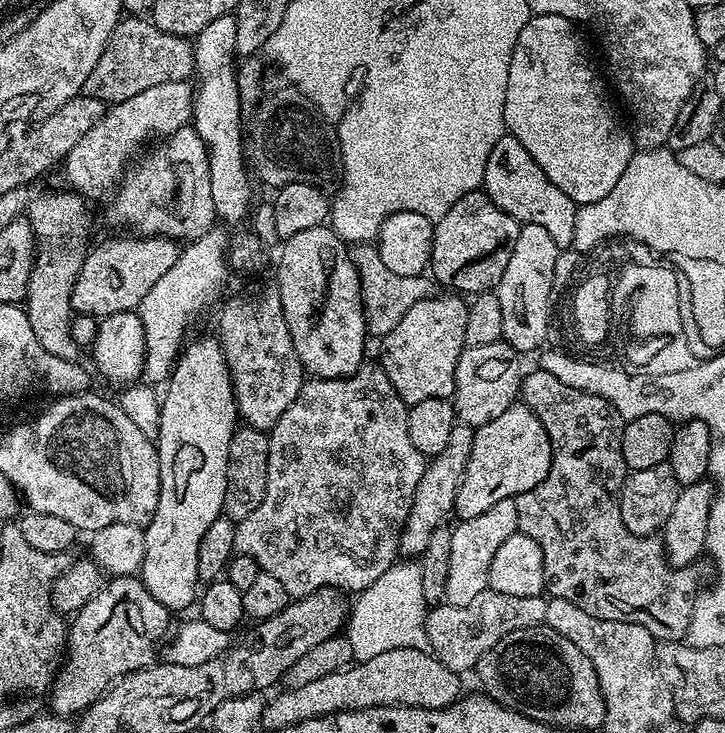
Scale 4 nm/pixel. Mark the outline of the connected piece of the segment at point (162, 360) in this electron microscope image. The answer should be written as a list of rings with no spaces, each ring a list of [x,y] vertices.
[[[207,235],[181,249],[177,262],[158,278],[138,309],[145,339],[150,345],[150,360],[154,362],[154,378],[161,384],[170,379],[183,349],[182,340],[189,316],[203,308],[203,301],[219,288],[228,271],[226,246],[224,248],[220,242],[211,246],[210,241],[211,237]]]

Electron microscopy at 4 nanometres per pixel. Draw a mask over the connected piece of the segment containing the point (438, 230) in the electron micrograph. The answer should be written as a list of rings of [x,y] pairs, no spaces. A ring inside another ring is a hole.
[[[484,190],[458,198],[432,230],[432,263],[430,272],[437,281],[450,282],[464,266],[482,259],[482,252],[495,249],[518,238],[522,224],[496,205]]]

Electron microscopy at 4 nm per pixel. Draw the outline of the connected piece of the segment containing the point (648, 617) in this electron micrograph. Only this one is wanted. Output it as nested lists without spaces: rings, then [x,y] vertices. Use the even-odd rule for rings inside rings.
[[[537,370],[523,377],[520,386],[520,396],[522,402],[530,409],[534,410],[534,414],[542,422],[542,426],[546,430],[546,434],[552,443],[552,465],[546,474],[546,478],[542,482],[538,482],[538,486],[534,486],[534,490],[524,492],[515,497],[516,509],[518,510],[518,529],[521,533],[529,535],[538,542],[542,548],[542,554],[545,560],[545,585],[546,592],[549,597],[557,596],[566,602],[574,602],[582,610],[586,610],[586,614],[590,614],[594,618],[602,618],[603,620],[625,620],[631,624],[642,626],[646,630],[650,630],[650,634],[656,637],[657,641],[674,640],[683,641],[688,635],[688,627],[692,621],[692,611],[696,605],[696,598],[701,591],[700,576],[695,572],[695,567],[673,568],[668,560],[665,552],[663,539],[659,535],[655,536],[639,536],[638,534],[630,534],[630,530],[626,530],[626,522],[622,522],[622,510],[620,509],[620,491],[624,485],[624,477],[628,475],[629,470],[626,462],[622,458],[622,438],[624,437],[624,429],[622,427],[622,417],[619,412],[614,410],[614,406],[610,402],[606,402],[606,398],[597,396],[596,393],[588,391],[583,386],[575,384],[567,384],[560,382],[558,378],[554,378],[554,374]]]

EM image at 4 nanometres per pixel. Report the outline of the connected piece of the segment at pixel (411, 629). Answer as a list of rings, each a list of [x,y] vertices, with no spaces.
[[[416,562],[402,564],[388,568],[386,574],[359,593],[351,605],[346,635],[357,661],[386,654],[386,650],[413,648],[429,651],[428,635],[424,629],[426,605],[422,594],[422,570]]]

